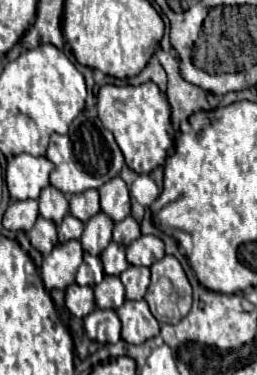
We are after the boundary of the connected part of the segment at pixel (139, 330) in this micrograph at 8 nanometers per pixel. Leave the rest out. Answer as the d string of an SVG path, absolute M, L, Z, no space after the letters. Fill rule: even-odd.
M144 299L140 301L124 301L120 309L116 309L122 323L122 339L132 345L140 345L146 339L152 339L160 333L160 325L148 309Z

